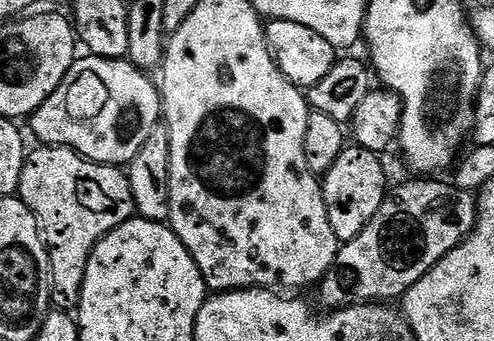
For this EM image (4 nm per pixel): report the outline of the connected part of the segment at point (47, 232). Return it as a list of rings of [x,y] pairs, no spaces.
[[[41,145],[38,148],[28,152],[19,197],[33,210],[49,249],[52,304],[59,309],[73,309],[81,300],[87,261],[97,242],[108,231],[134,218],[131,185],[128,174],[120,166],[93,163],[70,147]]]

